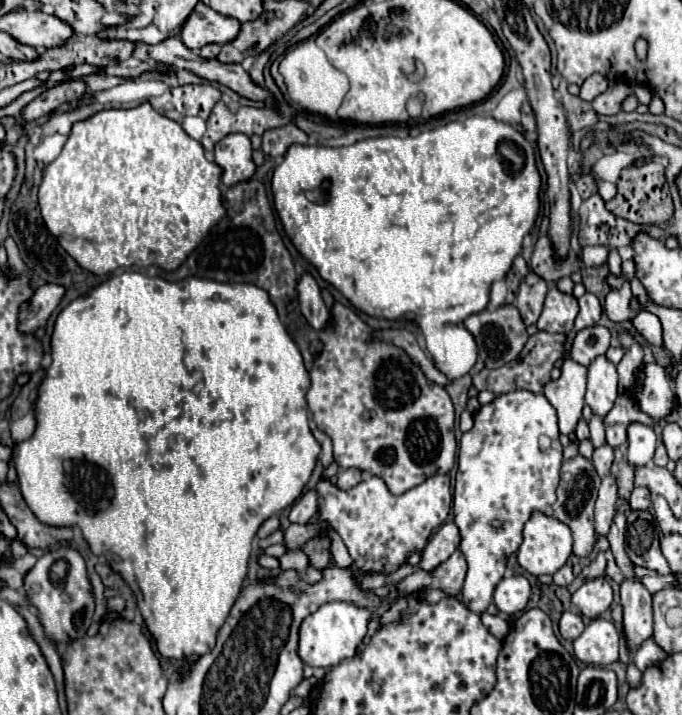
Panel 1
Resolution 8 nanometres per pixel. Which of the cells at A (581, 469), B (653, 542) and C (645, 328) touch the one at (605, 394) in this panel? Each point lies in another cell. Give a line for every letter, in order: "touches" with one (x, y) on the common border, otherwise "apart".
A: apart
B: apart
C: apart

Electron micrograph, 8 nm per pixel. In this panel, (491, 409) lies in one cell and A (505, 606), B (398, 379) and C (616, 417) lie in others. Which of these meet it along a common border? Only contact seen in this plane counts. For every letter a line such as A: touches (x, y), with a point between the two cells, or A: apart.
A: touches (496, 585)
B: touches (456, 454)
C: apart

